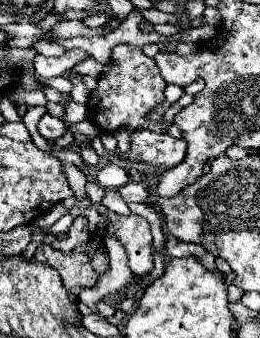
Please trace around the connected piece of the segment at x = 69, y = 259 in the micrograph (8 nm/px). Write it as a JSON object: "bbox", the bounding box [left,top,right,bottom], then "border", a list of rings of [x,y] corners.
{"bbox":[33,242,103,298],"border":[[[89,242],[75,246],[71,250],[71,254],[63,254],[61,250],[57,250],[49,244],[41,244],[37,248],[33,260],[35,262],[47,262],[51,268],[55,268],[61,274],[67,292],[73,294],[75,298],[79,298],[81,290],[93,288],[97,284],[97,280],[103,276],[101,272],[97,272],[91,266],[89,250],[91,250]]]}

